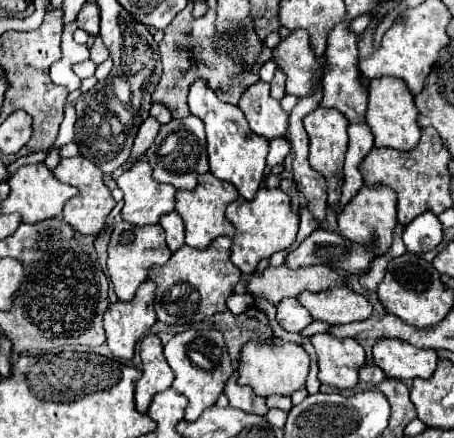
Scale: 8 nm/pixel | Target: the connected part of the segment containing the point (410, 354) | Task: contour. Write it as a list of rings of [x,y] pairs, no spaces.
[[[381,338],[373,346],[373,362],[389,376],[397,380],[429,378],[437,368],[435,350],[417,348],[401,338]]]

